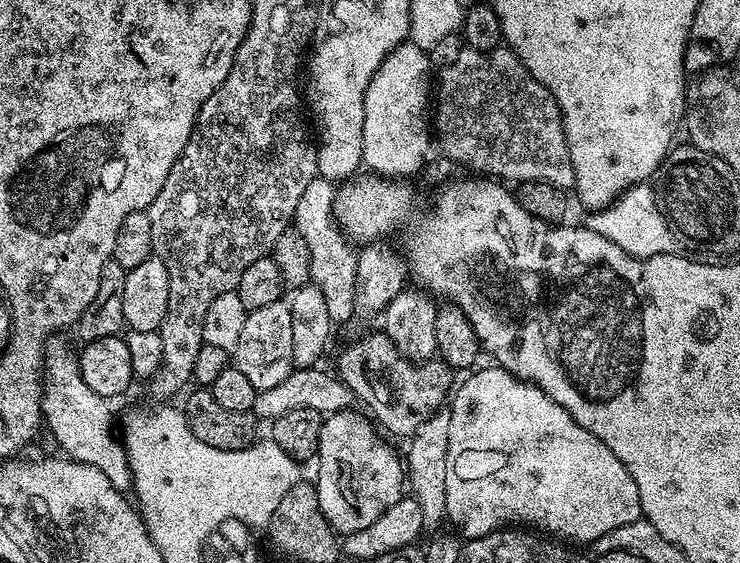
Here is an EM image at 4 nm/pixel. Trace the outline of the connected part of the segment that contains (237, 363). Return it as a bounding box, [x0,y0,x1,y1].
[230,299,294,392]

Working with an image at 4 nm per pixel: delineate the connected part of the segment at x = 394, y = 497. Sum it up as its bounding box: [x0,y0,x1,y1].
[314,410,406,537]

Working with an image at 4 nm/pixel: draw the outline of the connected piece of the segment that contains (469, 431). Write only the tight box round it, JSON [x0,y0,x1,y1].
[444,366,641,542]

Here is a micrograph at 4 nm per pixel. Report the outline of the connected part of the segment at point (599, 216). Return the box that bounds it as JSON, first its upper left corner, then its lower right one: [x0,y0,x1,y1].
[585,184,680,259]

